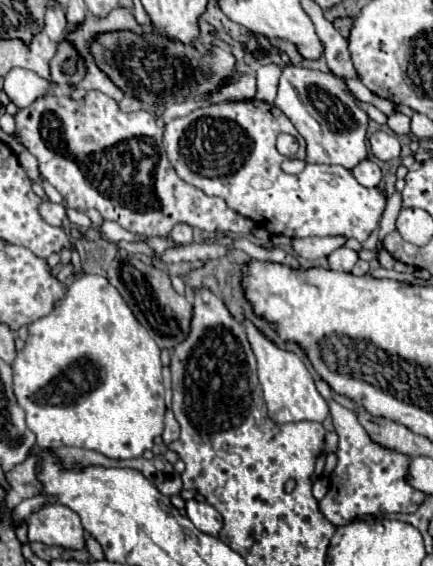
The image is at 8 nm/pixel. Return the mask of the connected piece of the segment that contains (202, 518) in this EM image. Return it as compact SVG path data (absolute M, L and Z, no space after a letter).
M194 499L186 501L186 515L198 531L202 531L206 535L212 535L212 537L218 537L222 525L224 525L222 515L212 505L198 503Z

